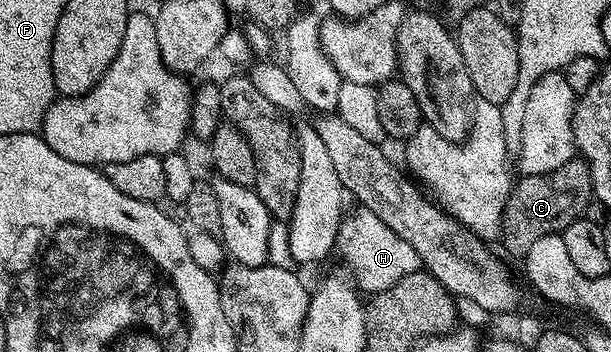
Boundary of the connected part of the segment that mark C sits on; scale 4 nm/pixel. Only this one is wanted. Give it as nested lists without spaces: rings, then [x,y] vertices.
[[[582,158],[569,160],[561,165],[561,169],[553,169],[553,173],[522,176],[512,186],[511,196],[505,205],[501,244],[503,243],[504,249],[511,255],[525,256],[533,246],[533,241],[546,235],[562,233],[574,219],[580,218],[586,212],[583,210],[590,203],[593,203],[591,174]]]

